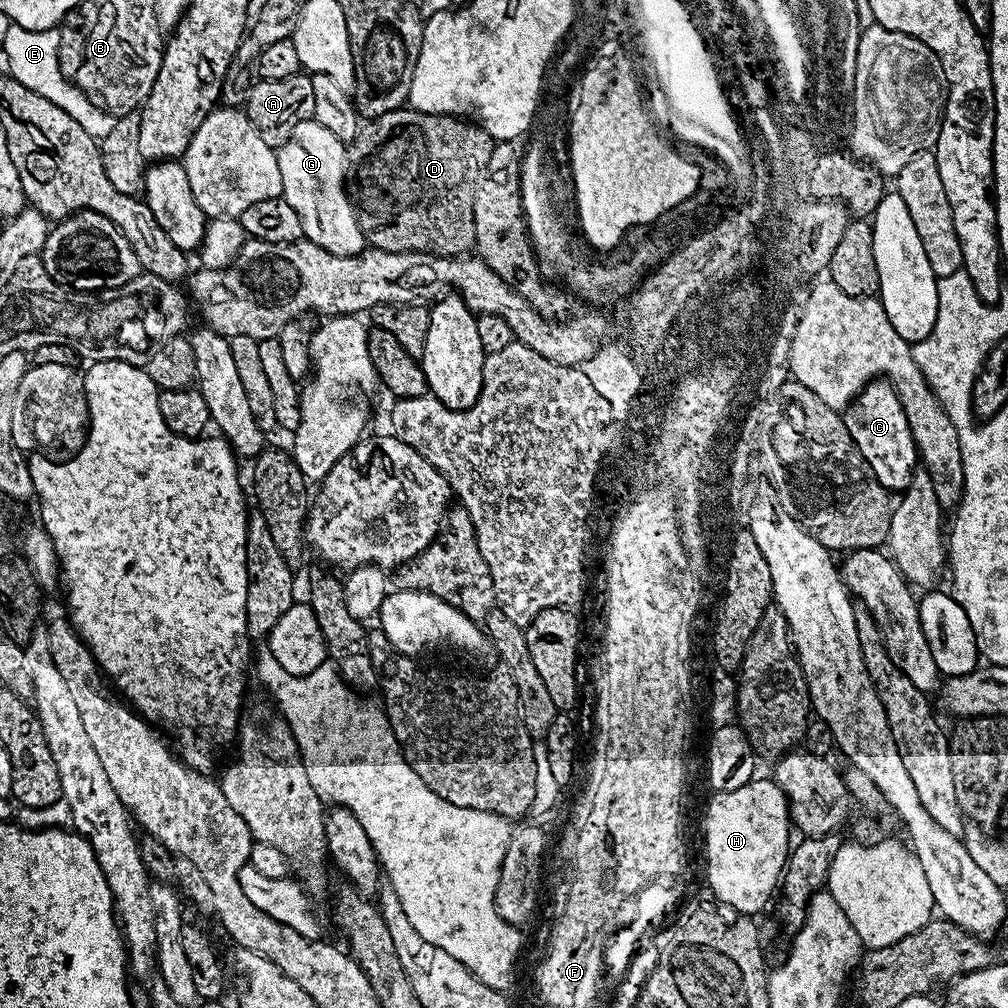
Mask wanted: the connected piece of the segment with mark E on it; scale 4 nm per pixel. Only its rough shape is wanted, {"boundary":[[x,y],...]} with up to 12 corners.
{"boundary":[[12,23],[7,71],[104,139],[116,117],[94,106],[60,66],[59,29]]}

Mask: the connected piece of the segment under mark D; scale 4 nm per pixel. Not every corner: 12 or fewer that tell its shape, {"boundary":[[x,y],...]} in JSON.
{"boundary":[[396,108],[361,123],[346,184],[383,252],[466,256],[494,147]]}

